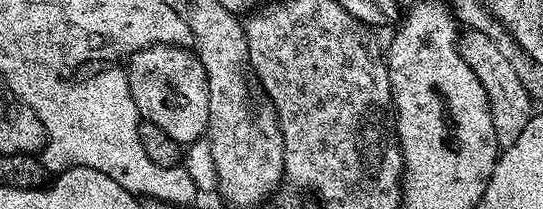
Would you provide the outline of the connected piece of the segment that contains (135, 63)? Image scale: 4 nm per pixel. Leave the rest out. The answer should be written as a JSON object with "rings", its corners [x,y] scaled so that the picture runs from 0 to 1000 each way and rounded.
{"rings":[[[274,215],[271,234],[250,244],[236,282],[232,373],[239,402],[249,526],[260,574],[287,589],[287,608],[317,646],[317,665],[324,665],[337,703],[374,670],[387,612],[387,440],[376,321],[348,230],[331,215]]]}

